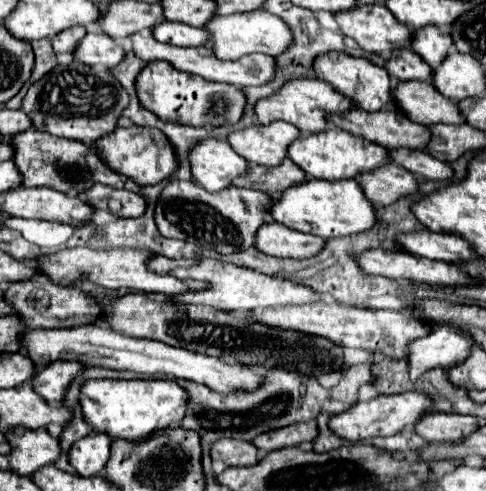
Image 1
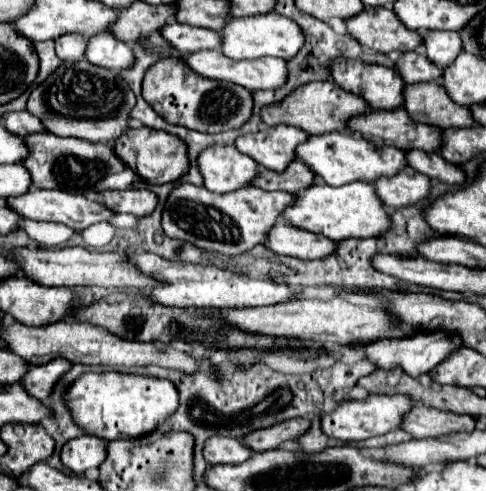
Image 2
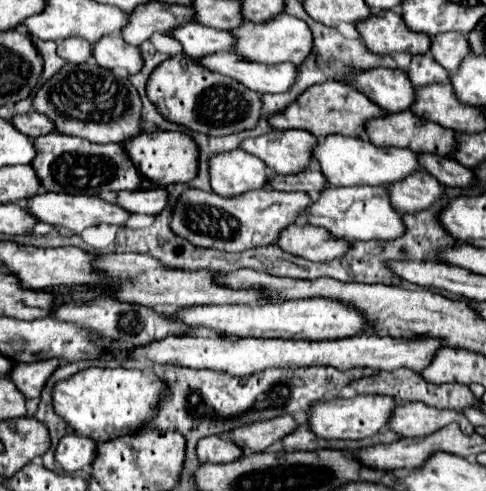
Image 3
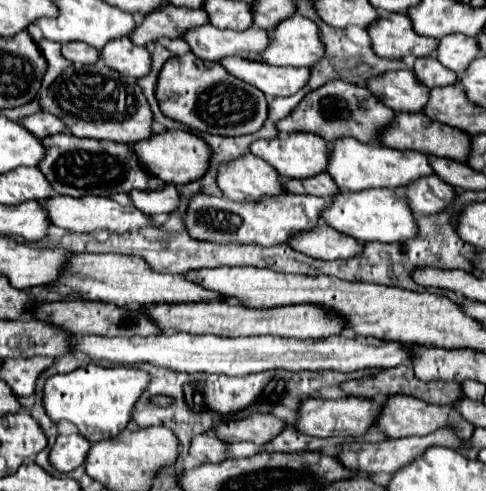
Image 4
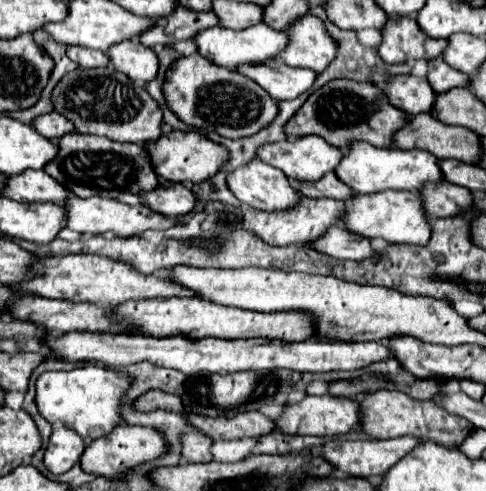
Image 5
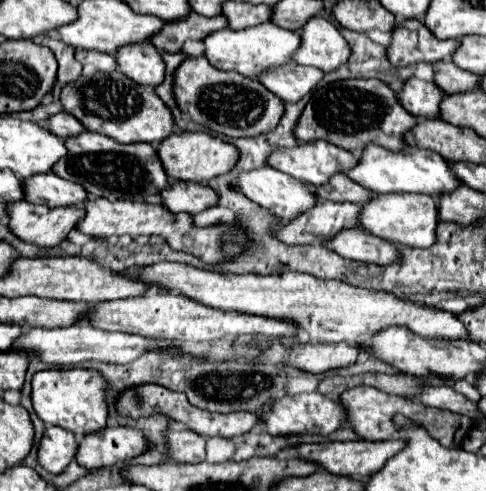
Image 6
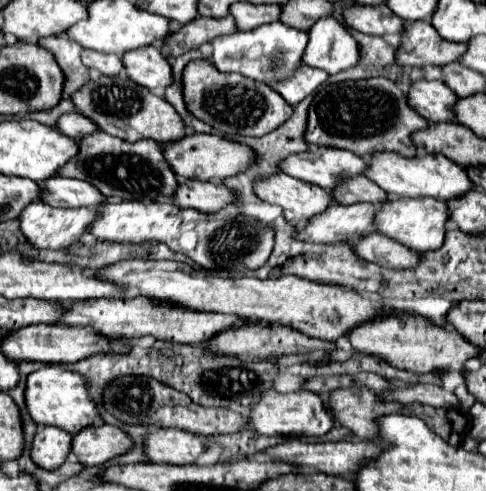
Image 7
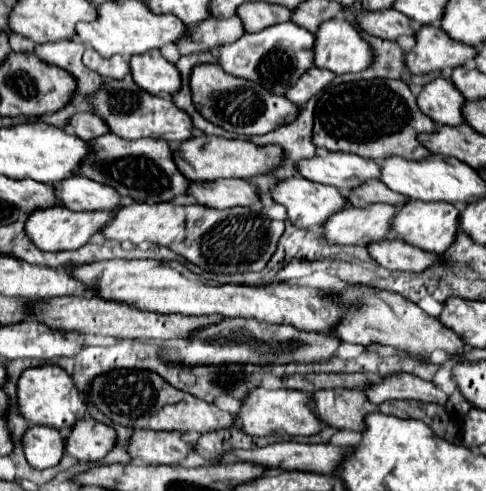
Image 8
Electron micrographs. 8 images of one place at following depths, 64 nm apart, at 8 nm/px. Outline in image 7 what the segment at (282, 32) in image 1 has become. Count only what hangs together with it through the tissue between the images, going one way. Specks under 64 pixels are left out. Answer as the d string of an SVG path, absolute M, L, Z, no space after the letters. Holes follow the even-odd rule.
M328 16L310 28L310 42L304 52L304 62L322 68L328 74L354 68L360 60L360 44L350 36L348 26Z

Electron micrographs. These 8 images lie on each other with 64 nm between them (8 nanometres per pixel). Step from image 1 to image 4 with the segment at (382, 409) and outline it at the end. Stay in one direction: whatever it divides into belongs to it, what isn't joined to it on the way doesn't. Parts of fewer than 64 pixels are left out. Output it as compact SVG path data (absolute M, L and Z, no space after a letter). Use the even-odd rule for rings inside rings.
M306 398L298 406L298 420L294 428L308 436L328 438L328 436L362 436L372 422L376 420L378 404L374 400L366 398L336 398L336 400L324 400L324 398Z

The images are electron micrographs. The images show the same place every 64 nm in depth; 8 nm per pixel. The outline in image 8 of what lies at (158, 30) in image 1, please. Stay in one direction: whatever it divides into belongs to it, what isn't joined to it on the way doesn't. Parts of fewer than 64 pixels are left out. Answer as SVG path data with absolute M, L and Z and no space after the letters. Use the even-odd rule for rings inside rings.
M282 22L270 28L264 28L262 32L244 34L234 44L226 44L220 48L220 66L224 72L258 82L272 94L282 96L308 68L312 68L312 48L316 44L316 36L298 24Z

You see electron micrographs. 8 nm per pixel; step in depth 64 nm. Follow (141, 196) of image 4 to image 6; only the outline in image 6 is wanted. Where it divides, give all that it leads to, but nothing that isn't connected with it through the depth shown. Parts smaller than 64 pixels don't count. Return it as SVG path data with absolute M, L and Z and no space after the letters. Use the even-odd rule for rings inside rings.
M170 180L168 188L162 190L164 204L170 212L198 214L212 206L218 206L218 194L208 184Z

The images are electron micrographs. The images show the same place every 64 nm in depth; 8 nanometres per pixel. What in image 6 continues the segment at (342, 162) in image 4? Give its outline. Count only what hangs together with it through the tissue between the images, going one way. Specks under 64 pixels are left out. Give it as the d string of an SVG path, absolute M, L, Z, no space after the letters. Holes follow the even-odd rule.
M370 144L362 152L358 166L348 172L348 178L366 186L374 194L408 192L408 194L430 194L438 198L444 192L454 192L454 188L462 186L460 178L452 172L448 162L444 162L444 158L436 152L428 152L420 148L410 148L408 152L390 152L376 144Z

